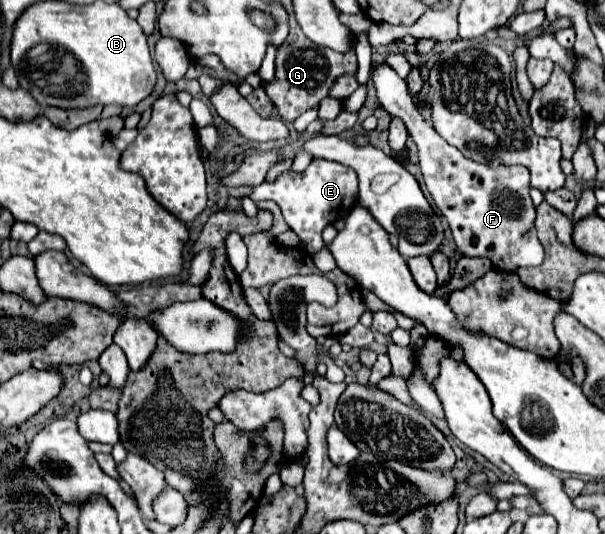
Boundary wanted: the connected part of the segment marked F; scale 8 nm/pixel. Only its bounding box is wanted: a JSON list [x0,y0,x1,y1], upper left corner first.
[373,65,545,271]

